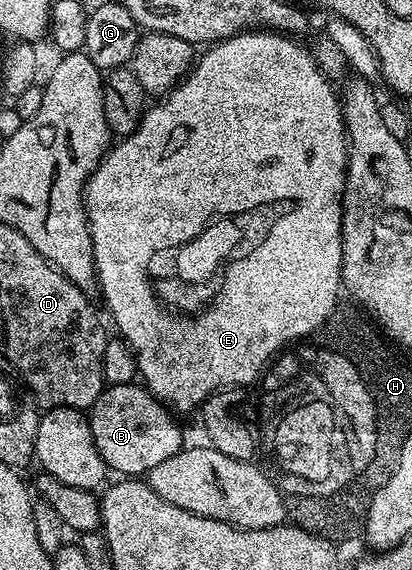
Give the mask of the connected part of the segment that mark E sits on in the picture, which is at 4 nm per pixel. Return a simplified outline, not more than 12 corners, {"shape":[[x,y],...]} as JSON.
{"shape":[[247,29],[86,183],[96,287],[179,412],[323,328],[348,140]]}

